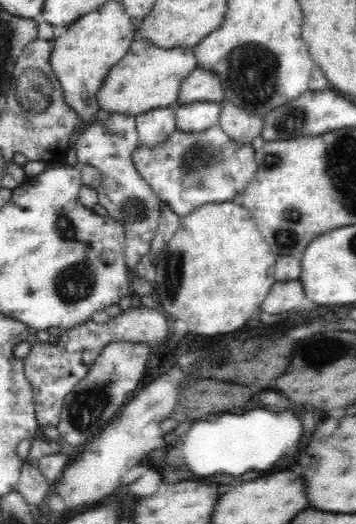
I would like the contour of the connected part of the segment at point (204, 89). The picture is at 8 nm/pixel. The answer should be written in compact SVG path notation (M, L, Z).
M198 67L181 84L181 92L175 105L194 102L219 102L225 101L225 88L221 79L215 72Z

